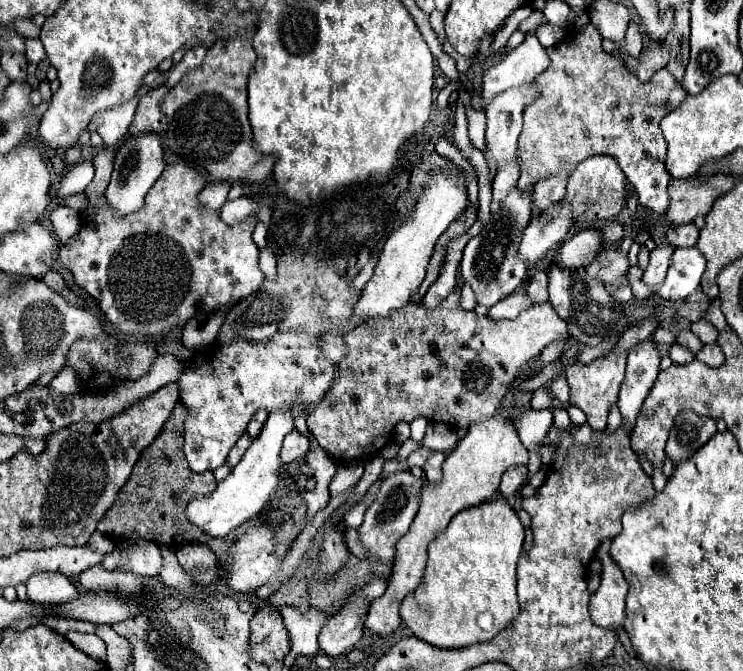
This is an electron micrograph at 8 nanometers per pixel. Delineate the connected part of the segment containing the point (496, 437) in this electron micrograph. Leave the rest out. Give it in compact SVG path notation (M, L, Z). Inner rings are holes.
M510 388L508 392L506 392L506 396L504 396L504 400L502 400L502 406L496 410L498 414L494 414L494 416L490 416L490 418L486 418L486 420L482 420L482 422L476 422L476 424L472 424L470 428L468 428L468 434L458 442L458 446L446 456L446 460L444 460L444 464L442 464L442 480L438 482L438 484L424 484L422 486L422 490L420 490L420 508L418 508L418 512L416 512L416 520L412 522L412 526L410 526L410 530L408 530L408 534L404 534L404 538L400 538L400 542L396 544L396 558L394 558L394 564L392 564L392 574L390 574L390 578L388 578L388 586L386 586L386 592L380 596L380 598L376 598L372 604L370 604L370 608L368 608L368 614L366 614L366 622L364 622L364 626L368 628L368 630L386 630L384 634L392 634L394 630L398 630L398 626L400 626L400 614L398 614L398 608L400 608L400 604L402 604L402 600L404 600L404 596L406 594L410 594L412 590L416 590L416 586L420 584L420 580L422 580L422 572L424 572L424 566L426 566L426 546L428 546L428 542L430 540L434 540L446 526L448 526L448 522L452 520L452 516L456 516L460 510L464 510L464 508L470 508L470 506L478 506L480 502L486 502L486 500L490 500L492 498L492 494L498 490L498 486L500 486L500 476L508 470L508 468L512 468L512 466L526 466L528 464L528 450L522 446L522 442L520 442L520 438L518 438L518 434L516 434L516 430L514 430L514 426L512 426L512 414L514 414L514 406L512 406L512 410L508 408L514 400L512 400L512 396L514 396L514 388Z

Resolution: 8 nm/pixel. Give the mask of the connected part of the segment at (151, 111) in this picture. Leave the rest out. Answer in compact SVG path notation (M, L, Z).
M162 84L158 88L152 88L148 90L140 102L138 102L138 108L136 108L136 114L134 114L134 120L125 134L128 138L133 134L140 134L142 130L150 130L150 132L164 132L166 128L166 116L160 112L160 102L162 98L166 96L168 92L168 86Z

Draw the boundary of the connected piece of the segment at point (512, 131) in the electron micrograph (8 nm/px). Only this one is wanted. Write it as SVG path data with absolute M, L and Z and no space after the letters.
M526 84L500 94L486 110L486 156L500 168L516 154L516 140L522 130L522 112L528 102L536 100L538 86Z

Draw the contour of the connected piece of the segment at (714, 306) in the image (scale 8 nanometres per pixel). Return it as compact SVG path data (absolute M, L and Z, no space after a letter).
M714 300L714 302L710 304L710 308L704 312L702 318L704 318L706 322L714 324L716 330L722 330L722 326L726 326L726 318L724 318L724 314L722 314L722 310L720 310L720 300Z

